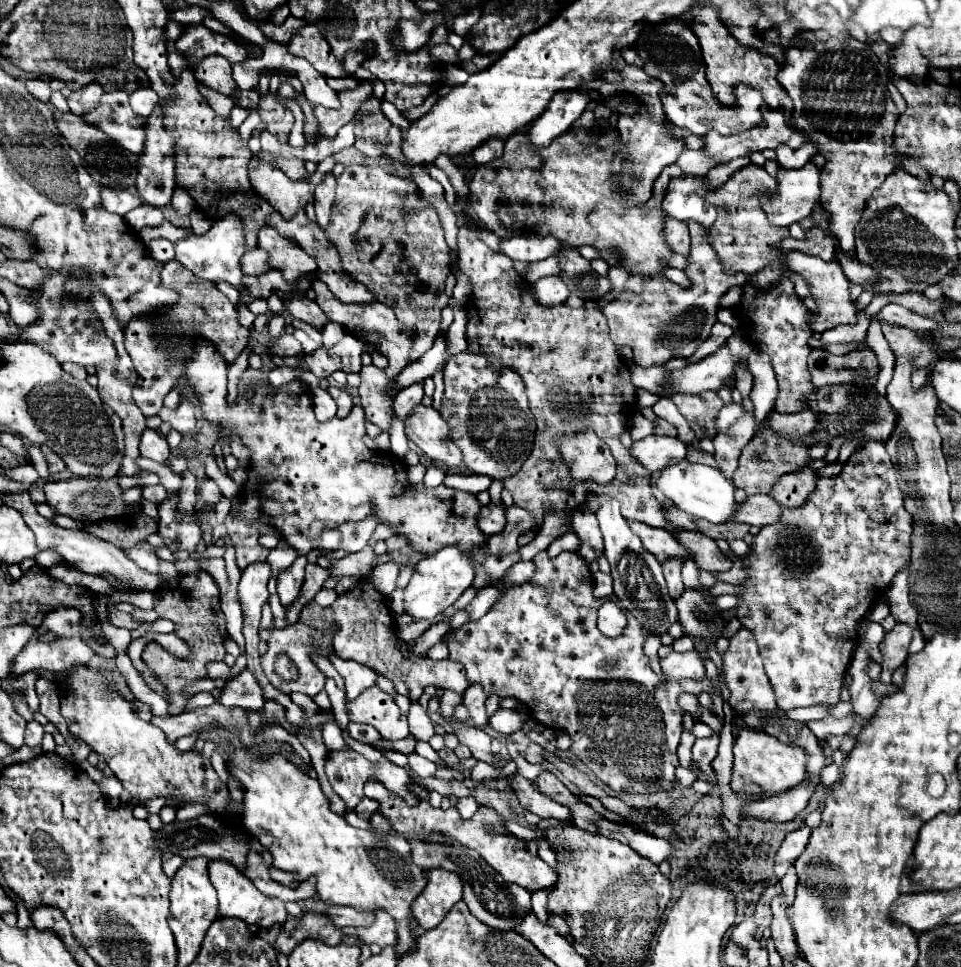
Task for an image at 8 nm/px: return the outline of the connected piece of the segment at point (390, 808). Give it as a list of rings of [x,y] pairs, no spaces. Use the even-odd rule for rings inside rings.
[[[378,781],[366,783],[364,795],[380,803],[378,811],[390,821],[390,825],[400,835],[414,835],[414,837],[422,839],[430,831],[446,833],[454,841],[480,851],[480,855],[486,859],[486,863],[490,863],[506,879],[506,883],[518,883],[520,887],[524,887],[524,889],[528,889],[532,893],[532,891],[538,891],[538,889],[552,887],[556,883],[556,879],[558,879],[558,875],[540,857],[532,857],[532,855],[526,853],[524,843],[512,843],[512,841],[508,841],[506,827],[502,825],[498,813],[494,809],[490,809],[490,807],[480,807],[472,819],[462,819],[458,815],[456,807],[450,807],[448,811],[434,809],[434,807],[430,807],[428,799],[422,799],[418,805],[410,807],[400,795],[394,795],[386,787],[382,787],[382,783],[378,783]]]

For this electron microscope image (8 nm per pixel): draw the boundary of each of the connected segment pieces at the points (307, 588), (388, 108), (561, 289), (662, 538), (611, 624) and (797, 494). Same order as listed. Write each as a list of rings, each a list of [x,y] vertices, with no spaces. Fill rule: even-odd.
[[[308,563],[305,569],[304,587],[302,587],[302,593],[300,597],[294,601],[294,605],[288,609],[288,621],[294,623],[298,621],[298,613],[302,609],[302,605],[306,605],[308,601],[312,601],[318,592],[324,585],[326,579],[330,577],[330,571],[320,567],[318,563]]]
[[[383,100],[381,102],[381,111],[393,125],[399,128],[403,135],[407,133],[411,123],[401,115],[392,103]]]
[[[560,275],[542,277],[534,283],[534,299],[546,307],[564,303],[568,295],[570,295],[570,289],[568,289],[568,285],[564,285]]]
[[[628,521],[630,529],[642,539],[642,545],[646,551],[650,551],[658,561],[678,557],[678,559],[690,559],[690,553],[670,535],[668,531],[662,531],[658,527],[646,527],[646,523]]]
[[[607,601],[598,610],[597,625],[602,635],[618,637],[622,635],[627,620],[623,611],[614,602]]]
[[[802,469],[798,473],[790,473],[784,475],[772,489],[772,497],[788,507],[800,507],[802,501],[806,501],[806,497],[810,497],[814,493],[816,487],[816,479],[820,479],[816,469]]]

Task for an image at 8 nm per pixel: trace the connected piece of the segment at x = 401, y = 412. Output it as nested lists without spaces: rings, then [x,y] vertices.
[[[416,383],[416,385],[410,385],[410,387],[400,389],[398,395],[394,397],[394,415],[396,415],[400,421],[406,421],[408,415],[412,415],[414,407],[420,405],[422,397],[424,397],[422,383]]]

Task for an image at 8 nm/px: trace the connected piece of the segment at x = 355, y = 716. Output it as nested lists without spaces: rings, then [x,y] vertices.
[[[376,685],[368,687],[352,703],[346,703],[346,709],[350,721],[372,725],[382,735],[382,739],[396,741],[410,735],[406,715],[402,715],[392,697]]]

